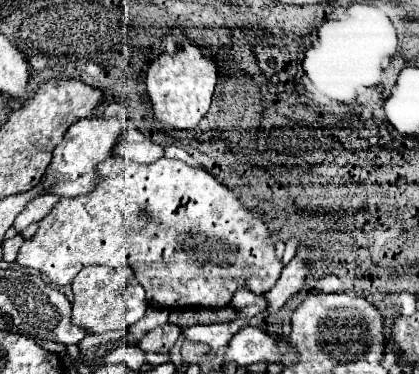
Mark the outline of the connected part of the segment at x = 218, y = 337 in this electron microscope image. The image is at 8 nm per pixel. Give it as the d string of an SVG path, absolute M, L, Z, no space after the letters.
M237 317L230 324L208 324L208 326L190 326L184 328L184 336L190 342L202 342L208 344L214 352L218 352L230 338L234 336L242 327L249 324L250 318Z

